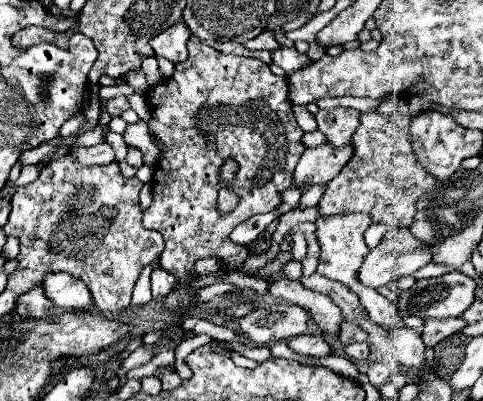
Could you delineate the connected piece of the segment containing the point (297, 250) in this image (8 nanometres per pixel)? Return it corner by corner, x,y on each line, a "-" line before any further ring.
295,233
292,237
292,256
295,260
301,261
307,253
307,244
303,234

